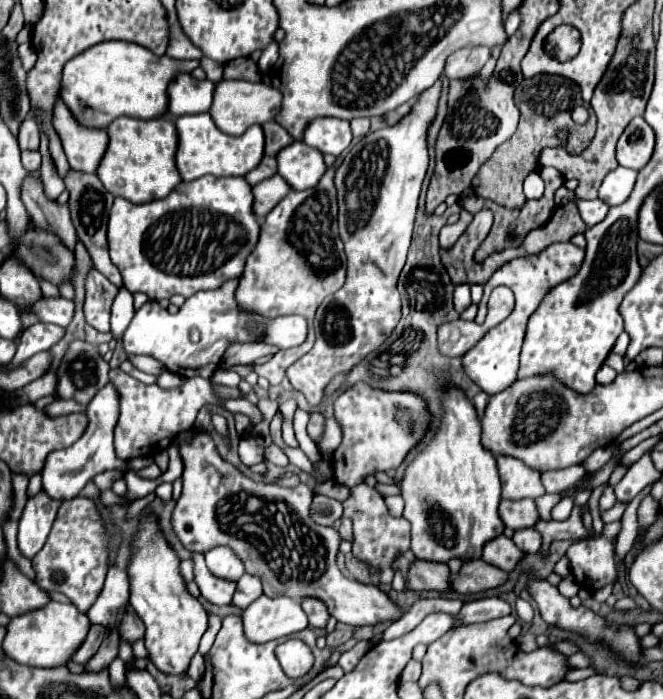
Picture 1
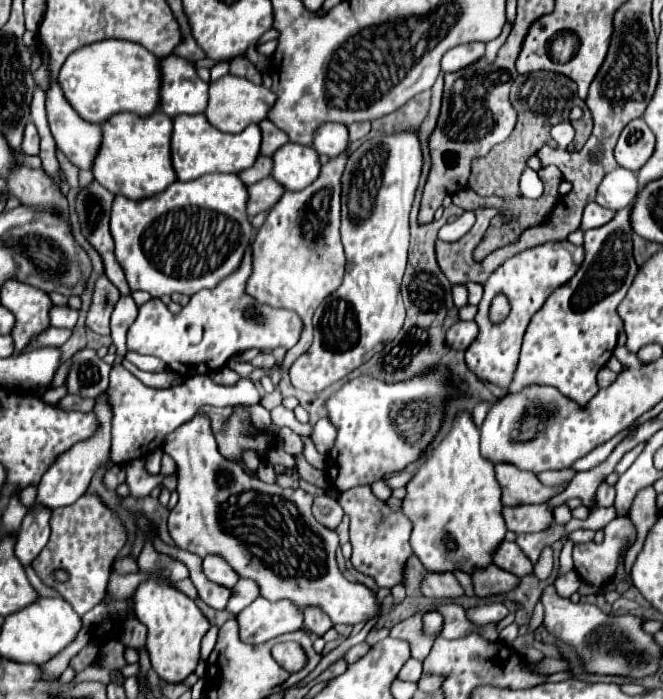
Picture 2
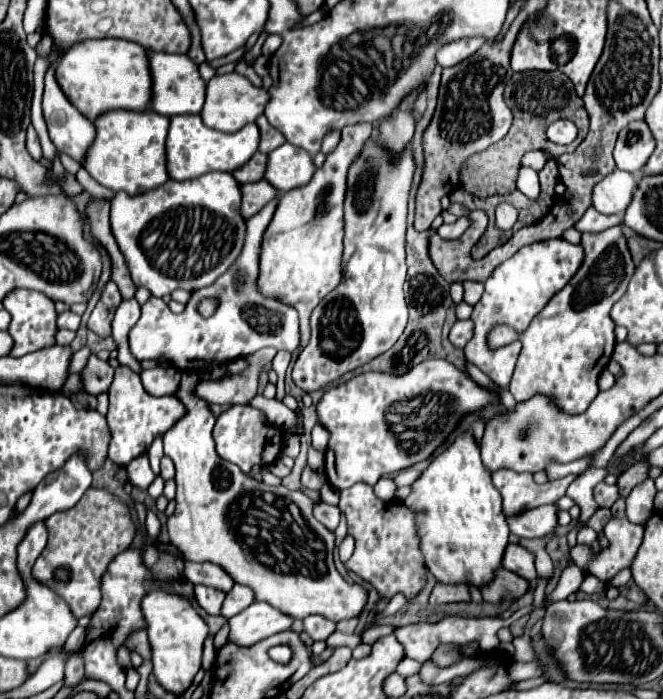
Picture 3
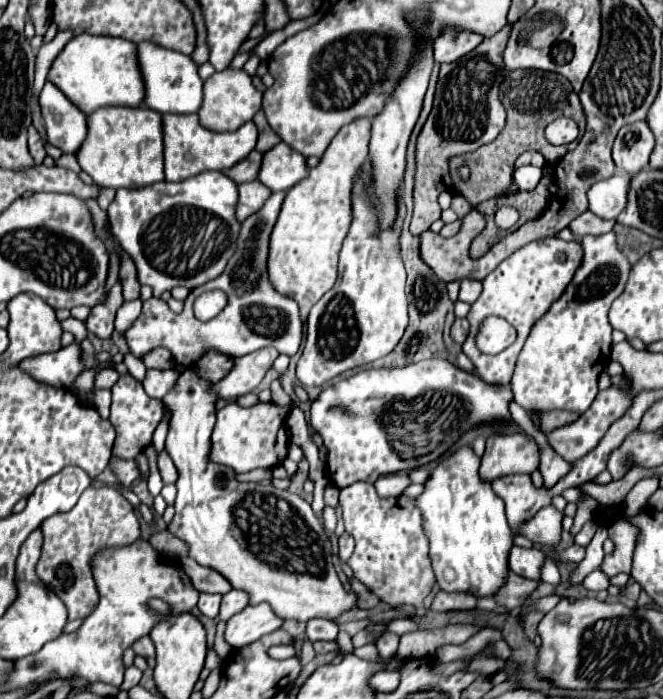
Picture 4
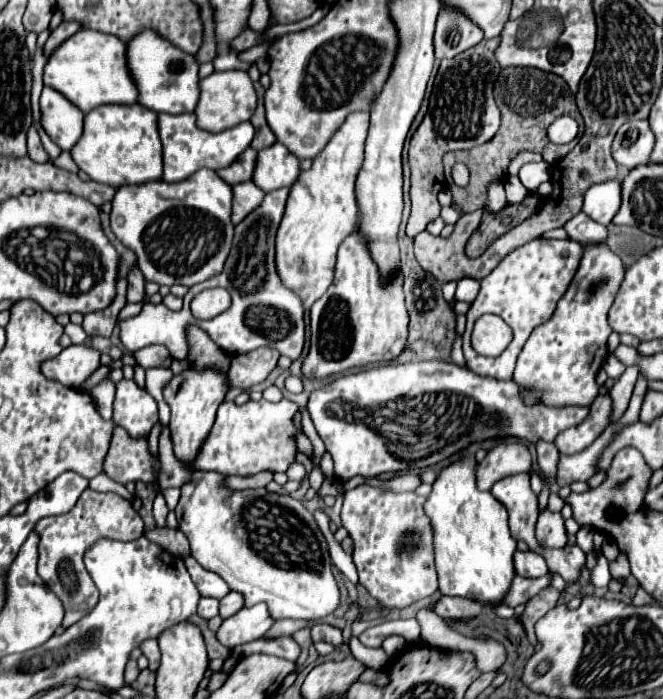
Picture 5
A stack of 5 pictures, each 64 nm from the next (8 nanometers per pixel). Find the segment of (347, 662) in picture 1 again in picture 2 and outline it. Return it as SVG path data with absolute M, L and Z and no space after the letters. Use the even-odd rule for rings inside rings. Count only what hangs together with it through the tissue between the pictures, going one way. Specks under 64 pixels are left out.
M365 641L353 646L345 655L347 665L358 661L367 654L368 650L370 650L370 646Z

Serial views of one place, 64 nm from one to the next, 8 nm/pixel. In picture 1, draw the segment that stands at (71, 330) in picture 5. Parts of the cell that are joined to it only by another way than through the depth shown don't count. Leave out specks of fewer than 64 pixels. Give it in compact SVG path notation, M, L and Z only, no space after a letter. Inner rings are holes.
M42 298L34 312L42 323L68 326L74 316L74 304L66 298Z

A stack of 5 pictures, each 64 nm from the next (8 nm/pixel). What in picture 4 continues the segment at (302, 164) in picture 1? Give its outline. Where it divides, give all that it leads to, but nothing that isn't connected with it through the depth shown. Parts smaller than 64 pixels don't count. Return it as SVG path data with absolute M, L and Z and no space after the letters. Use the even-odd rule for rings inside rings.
M280 142L272 150L264 152L258 180L272 192L290 190L306 176L308 176L306 158L288 148L288 144Z

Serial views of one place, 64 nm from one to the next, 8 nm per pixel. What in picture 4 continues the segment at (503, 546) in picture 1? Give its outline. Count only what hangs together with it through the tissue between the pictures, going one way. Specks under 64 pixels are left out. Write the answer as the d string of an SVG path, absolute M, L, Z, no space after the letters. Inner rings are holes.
M514 546L510 552L510 570L524 578L540 580L542 564L544 564L544 554L538 548Z

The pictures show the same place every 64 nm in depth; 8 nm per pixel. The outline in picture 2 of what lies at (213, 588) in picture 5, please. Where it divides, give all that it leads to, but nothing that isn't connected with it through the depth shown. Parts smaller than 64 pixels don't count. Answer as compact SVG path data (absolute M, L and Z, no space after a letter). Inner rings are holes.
M206 556L202 560L202 572L208 576L208 580L224 588L232 588L238 582L238 574L220 556Z

